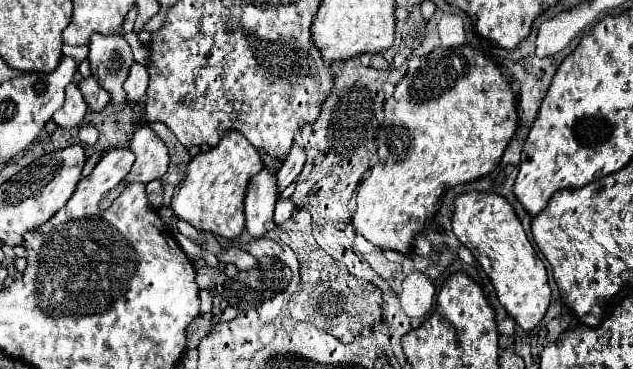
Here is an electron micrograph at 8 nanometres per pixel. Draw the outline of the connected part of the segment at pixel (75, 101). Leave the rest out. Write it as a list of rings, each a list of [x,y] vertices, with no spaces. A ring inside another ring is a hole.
[[[69,84],[65,94],[65,104],[61,106],[61,110],[53,114],[53,122],[61,128],[75,128],[83,122],[85,112],[87,112],[87,104],[81,96],[81,90],[75,84]]]

